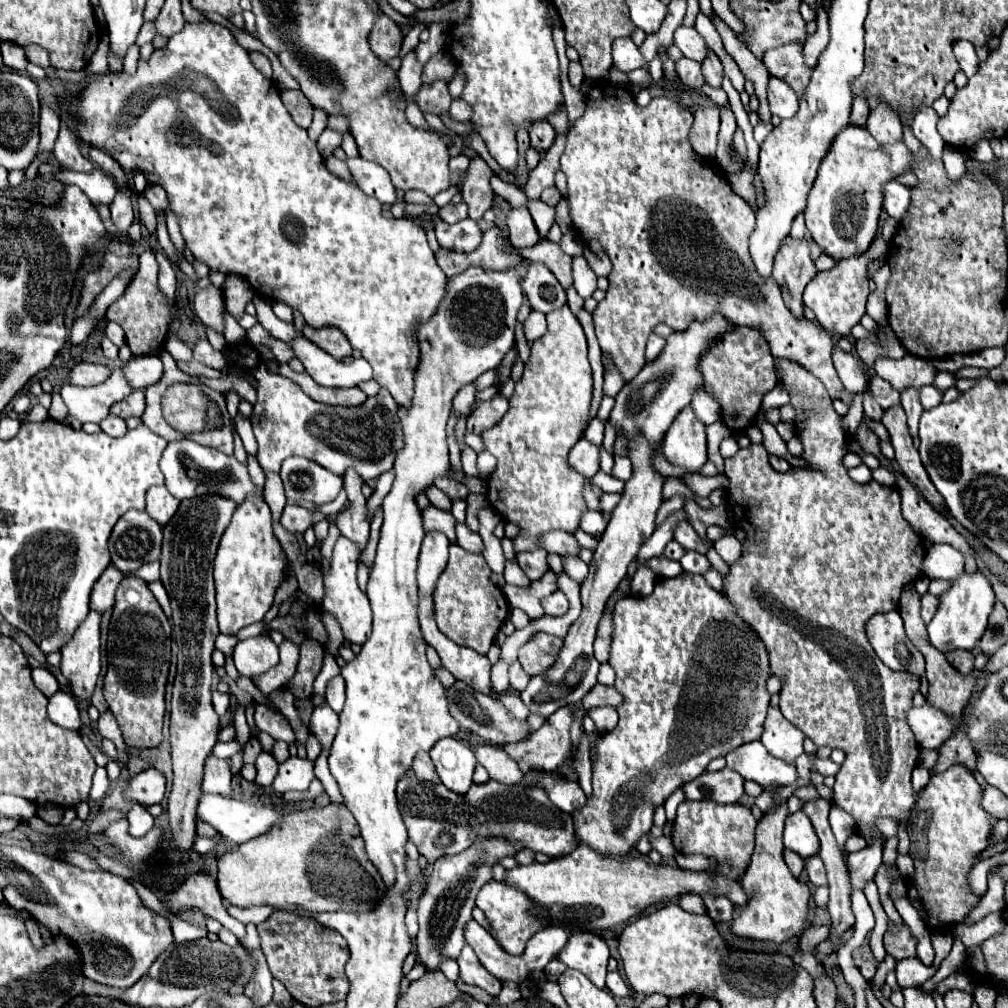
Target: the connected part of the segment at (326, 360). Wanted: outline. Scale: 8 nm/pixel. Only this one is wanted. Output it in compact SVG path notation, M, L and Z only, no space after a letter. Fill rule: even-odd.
M305 337L293 339L289 347L303 363L305 371L323 387L357 387L373 377L371 365L363 357L353 359L351 363L337 361Z

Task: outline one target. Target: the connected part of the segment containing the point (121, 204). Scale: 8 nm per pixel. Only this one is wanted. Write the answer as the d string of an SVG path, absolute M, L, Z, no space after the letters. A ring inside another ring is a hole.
M117 193L113 203L109 205L111 209L111 221L113 225L119 229L121 235L125 235L129 231L129 227L133 225L135 219L135 211L133 211L133 201L125 195L125 193Z

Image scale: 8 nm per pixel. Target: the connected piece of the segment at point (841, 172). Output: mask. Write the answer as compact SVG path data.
M855 123L843 127L833 139L807 197L805 223L809 235L835 259L863 255L877 235L885 183L909 171L917 161L927 157L927 153L927 147L921 147L919 153L913 155L903 139L891 145L879 145L867 127Z

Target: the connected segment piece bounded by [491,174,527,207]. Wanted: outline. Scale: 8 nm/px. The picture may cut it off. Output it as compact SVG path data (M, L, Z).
M495 174L491 177L491 187L493 187L493 191L495 191L499 197L503 197L505 201L509 201L511 207L517 207L517 205L525 205L525 203L527 203L527 199L523 197L523 193L521 193L519 187L509 185L509 183L503 183Z

